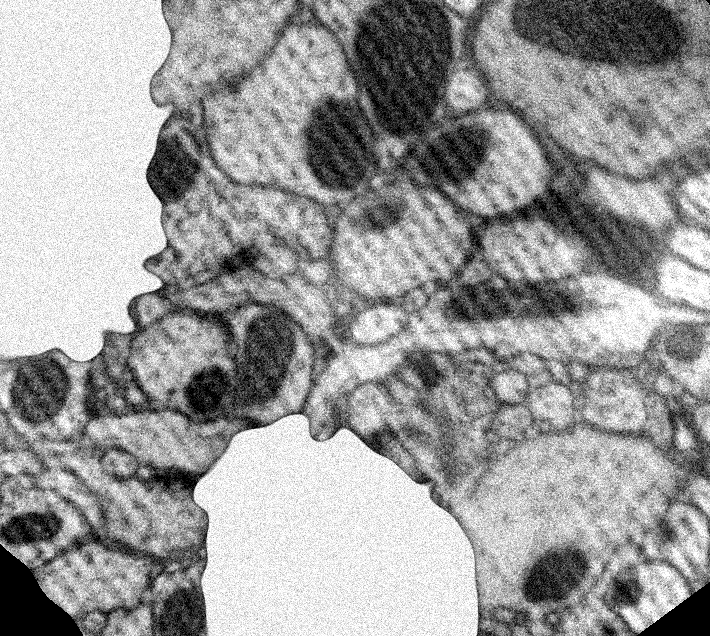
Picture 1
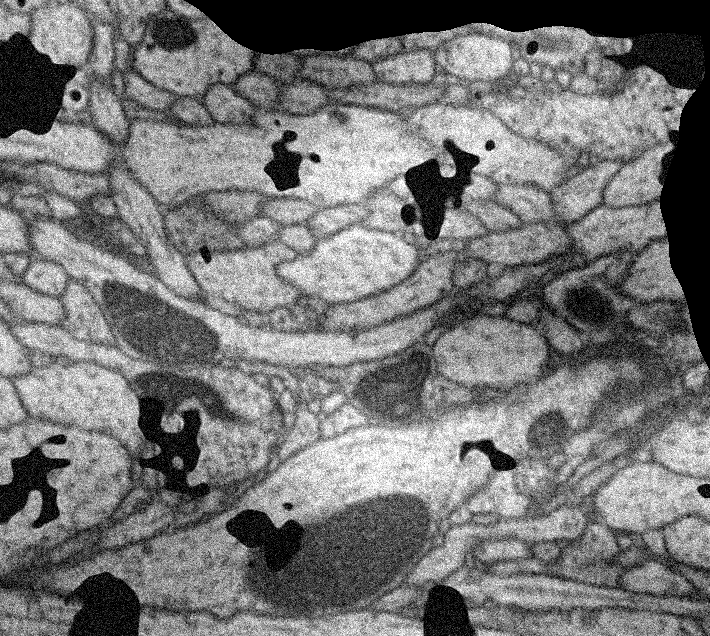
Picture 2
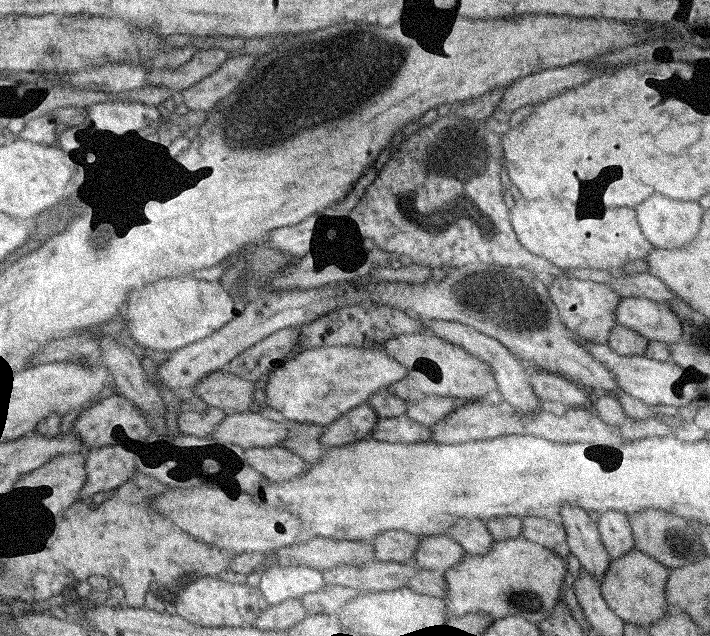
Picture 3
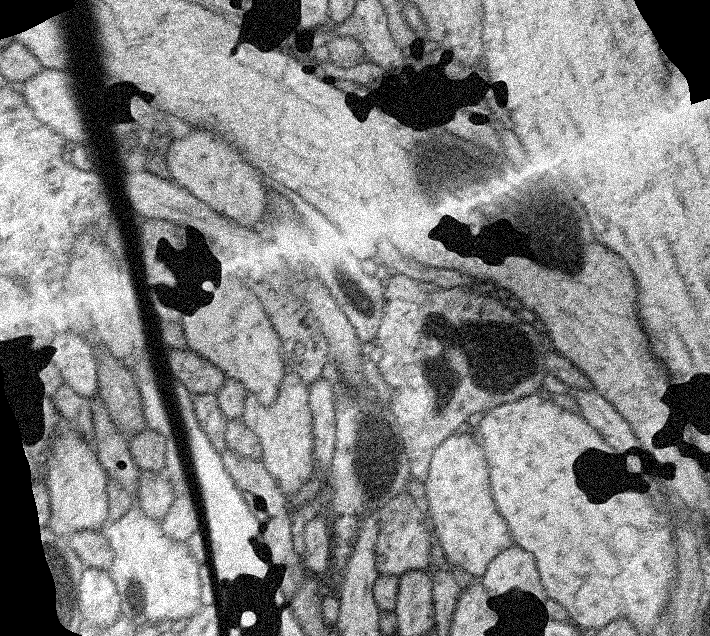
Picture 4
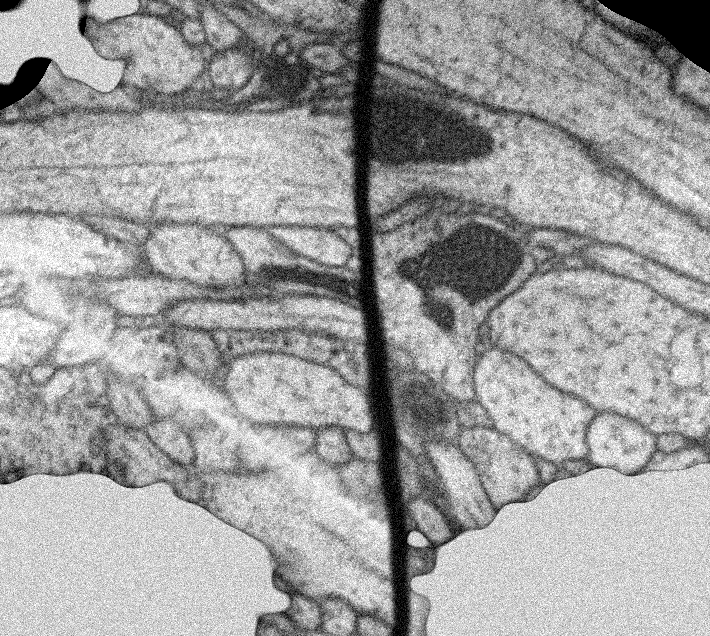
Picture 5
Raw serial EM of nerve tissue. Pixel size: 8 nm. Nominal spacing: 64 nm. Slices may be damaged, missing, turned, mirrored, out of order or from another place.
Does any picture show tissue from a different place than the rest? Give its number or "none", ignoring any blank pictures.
1

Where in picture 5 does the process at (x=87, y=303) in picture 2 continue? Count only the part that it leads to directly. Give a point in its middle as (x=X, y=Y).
(x=506, y=472)

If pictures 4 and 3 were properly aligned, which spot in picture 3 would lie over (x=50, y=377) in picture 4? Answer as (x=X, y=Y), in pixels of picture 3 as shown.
(x=300, y=608)

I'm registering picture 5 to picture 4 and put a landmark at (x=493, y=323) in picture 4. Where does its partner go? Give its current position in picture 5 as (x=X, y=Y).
(x=450, y=237)

